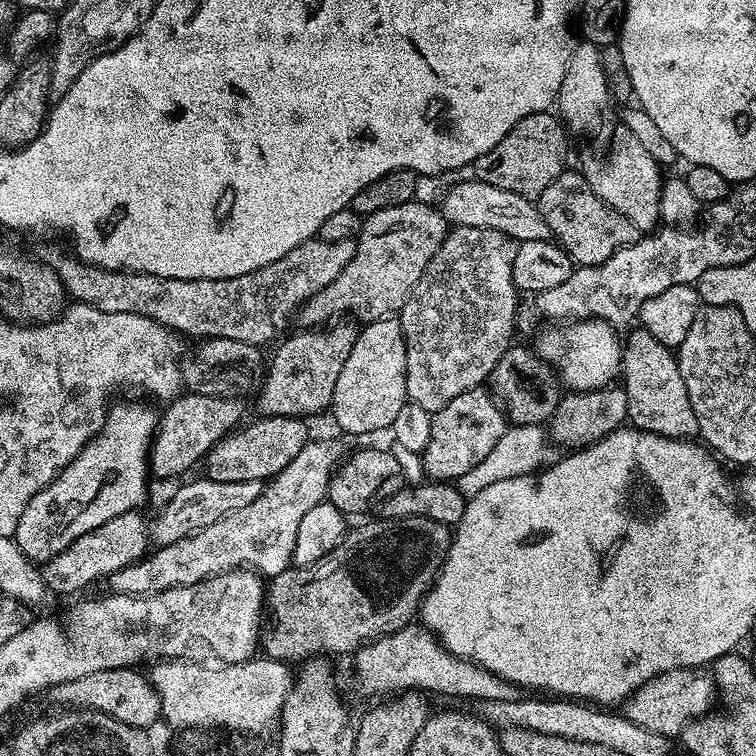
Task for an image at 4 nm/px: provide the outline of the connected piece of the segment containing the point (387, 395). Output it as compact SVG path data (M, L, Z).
M385 318L365 323L357 331L350 358L342 365L342 374L334 385L330 413L336 424L352 436L391 429L398 410L408 400L406 390L406 346L400 332L400 321Z

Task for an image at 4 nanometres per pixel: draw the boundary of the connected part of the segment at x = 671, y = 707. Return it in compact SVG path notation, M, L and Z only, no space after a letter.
M679 668L658 674L633 692L622 704L622 715L630 722L667 738L679 737L692 720L709 711L714 700L714 681L711 675L695 668Z

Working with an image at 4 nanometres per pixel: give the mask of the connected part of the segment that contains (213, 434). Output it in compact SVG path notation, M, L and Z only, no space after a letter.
M188 392L176 397L159 417L152 447L148 450L148 463L153 477L168 480L180 476L199 465L222 437L241 423L239 399L230 396L207 396Z

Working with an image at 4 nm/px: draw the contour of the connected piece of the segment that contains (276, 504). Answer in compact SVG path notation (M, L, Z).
M309 439L302 450L298 450L298 458L261 487L258 498L254 498L250 506L242 506L242 510L234 510L226 514L226 518L218 518L218 522L192 536L159 545L135 564L107 577L106 584L113 593L149 596L152 592L186 586L233 570L255 570L264 578L282 574L282 570L293 563L294 538L298 538L302 514L325 503L328 484L341 460L340 448L334 441Z

